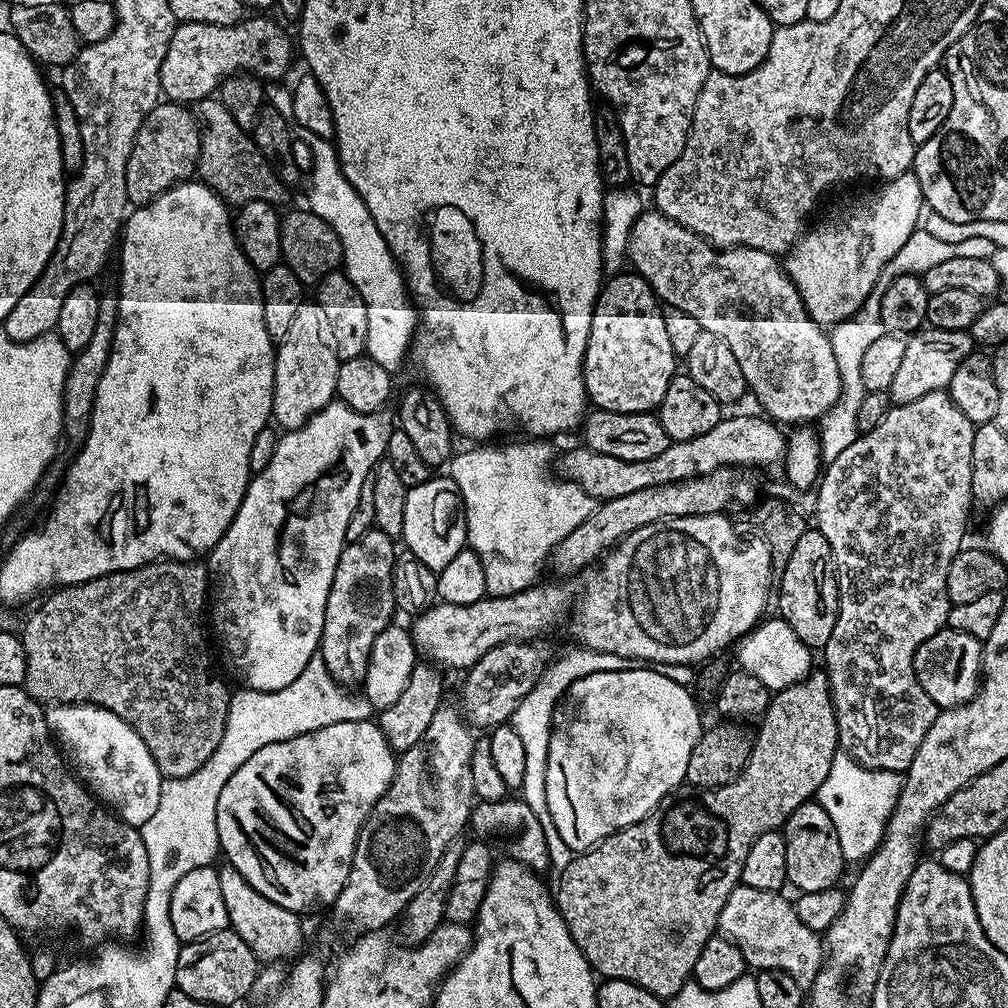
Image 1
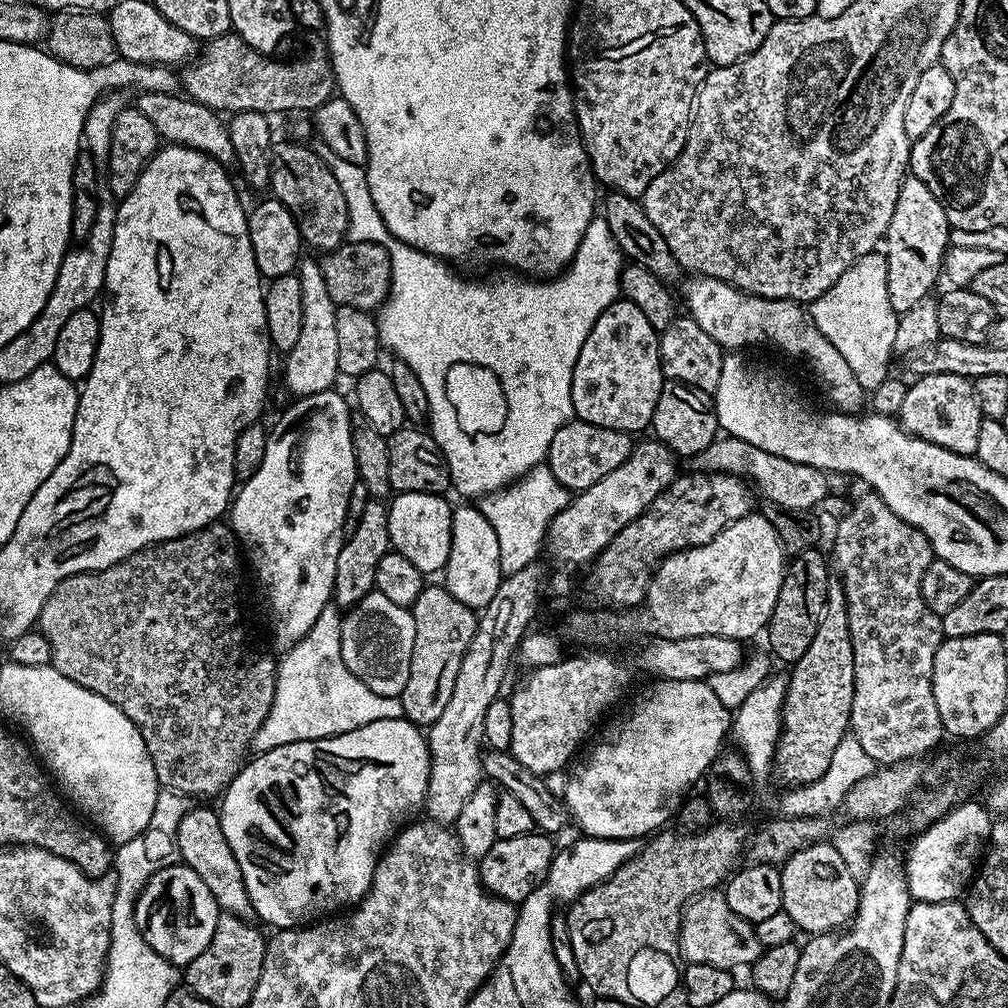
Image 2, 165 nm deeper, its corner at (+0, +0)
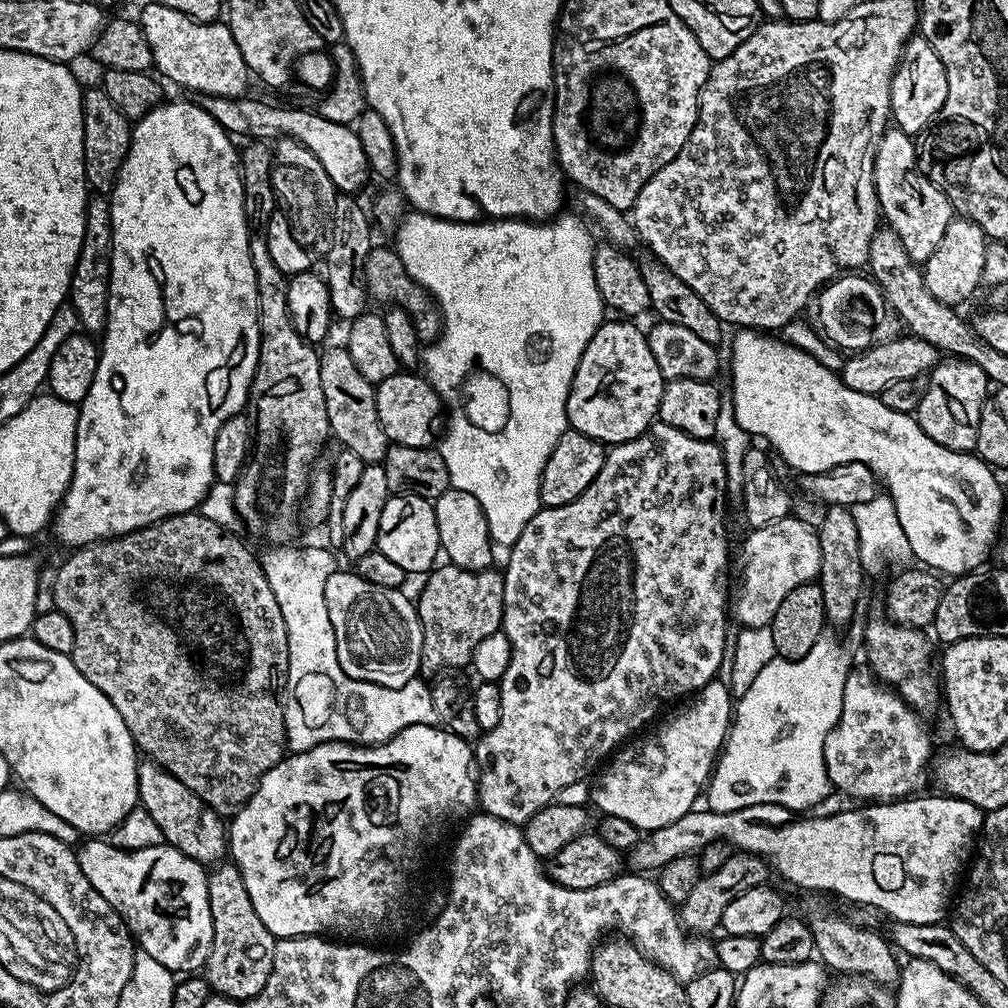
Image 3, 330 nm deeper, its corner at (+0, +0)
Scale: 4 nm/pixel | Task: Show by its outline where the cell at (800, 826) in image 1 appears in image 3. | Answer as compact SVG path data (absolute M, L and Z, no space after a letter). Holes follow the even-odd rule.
M820 912L816 917L811 917L810 925L816 943L815 955L822 961L825 969L832 971L833 968L840 972L836 974L843 974L845 977L870 976L876 983L885 986L895 985L899 981L901 961L896 961L897 953L893 945L889 941L888 945L878 931L852 924L847 915L835 916L832 912Z

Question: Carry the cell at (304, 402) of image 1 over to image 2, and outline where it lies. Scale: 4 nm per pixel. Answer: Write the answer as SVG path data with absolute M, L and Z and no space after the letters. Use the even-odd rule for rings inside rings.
M303 257L297 265L296 275L302 291L302 327L294 350L285 357L284 382L291 395L299 398L329 391L338 380L338 337L335 331L338 306L327 293L326 282L316 258Z

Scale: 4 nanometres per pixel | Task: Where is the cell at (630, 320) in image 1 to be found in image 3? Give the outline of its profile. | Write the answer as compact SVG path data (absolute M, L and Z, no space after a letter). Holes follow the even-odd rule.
M624 318L612 319L601 324L594 338L590 338L578 362L578 370L574 374L574 382L570 386L566 402L569 429L586 434L586 438L594 438L605 446L615 446L633 440L648 429L649 424L657 419L666 383L662 370L658 370L658 362L654 362L654 354L650 354L645 329L635 328L632 325L635 323Z

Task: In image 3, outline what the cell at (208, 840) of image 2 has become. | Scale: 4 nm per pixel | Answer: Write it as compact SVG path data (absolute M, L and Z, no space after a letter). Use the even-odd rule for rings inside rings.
M144 762L137 767L138 786L140 787L139 807L144 808L154 822L162 830L165 841L171 847L177 848L182 854L186 854L191 860L197 860L205 866L215 865L225 859L229 851L228 834L225 821L198 794L186 790L174 774L170 774L164 768L159 768L151 762Z

